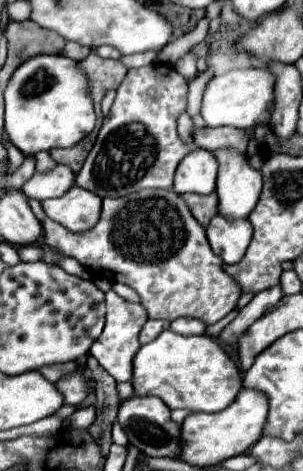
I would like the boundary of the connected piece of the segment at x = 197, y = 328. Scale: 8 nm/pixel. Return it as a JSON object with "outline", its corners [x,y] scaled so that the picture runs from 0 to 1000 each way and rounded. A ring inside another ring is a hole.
{"outline":[[[581,675],[561,688],[561,701],[581,705],[581,709],[601,709],[601,713],[673,709],[673,696],[680,696],[680,688],[660,684],[660,679],[647,679],[647,675]]]}

